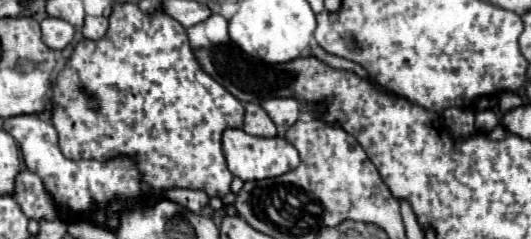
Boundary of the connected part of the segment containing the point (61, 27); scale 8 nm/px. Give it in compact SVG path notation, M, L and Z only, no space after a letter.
M45 18L41 22L41 34L43 34L43 42L49 48L63 50L73 40L75 28L61 18Z

